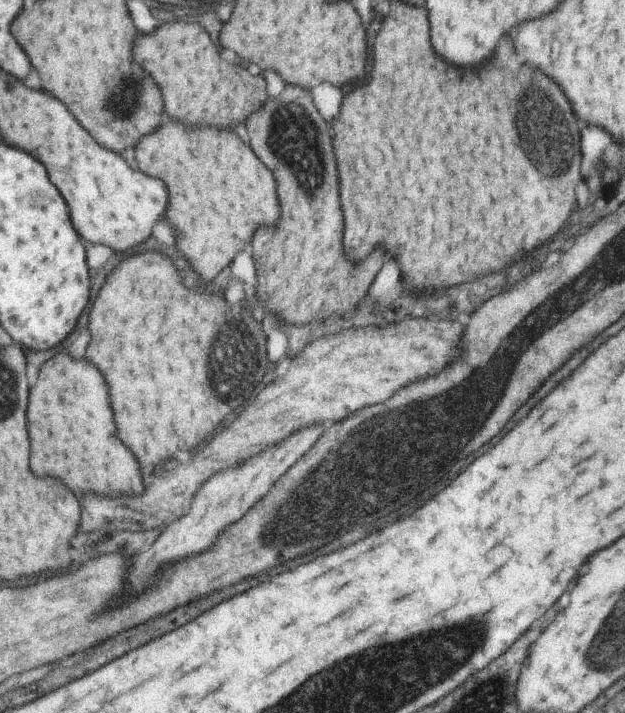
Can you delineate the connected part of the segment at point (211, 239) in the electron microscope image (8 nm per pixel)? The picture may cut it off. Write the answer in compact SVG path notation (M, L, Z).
M174 122L146 140L135 152L138 168L170 186L168 224L192 270L210 282L244 250L260 226L270 228L278 222L280 206L274 176L232 132L186 128Z

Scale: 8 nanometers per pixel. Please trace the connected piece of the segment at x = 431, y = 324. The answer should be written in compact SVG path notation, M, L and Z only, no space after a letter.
M420 318L418 322L412 320L412 322L404 322L404 324L396 324L396 326L392 326L392 324L382 328L375 326L355 328L353 326L336 335L316 334L316 340L306 345L292 358L288 372L284 376L280 376L278 380L274 380L272 384L268 384L262 392L258 392L250 404L252 408L247 406L246 410L239 414L228 428L224 427L219 431L206 446L206 450L200 452L196 456L196 460L192 460L192 464L188 464L188 466L178 464L168 474L153 476L151 486L146 488L144 494L140 496L148 496L154 501L154 504L169 510L174 518L188 514L193 498L201 486L219 471L239 467L245 461L264 453L266 449L270 449L285 439L288 440L291 435L302 429L312 425L324 426L324 424L328 424L326 420L330 420L330 424L337 423L338 420L348 418L350 414L358 412L364 406L380 404L380 402L388 400L398 388L402 388L410 382L426 380L430 376L440 374L448 364L452 364L460 356L462 332L464 332L464 326L460 322L450 322L450 320L434 322L434 320Z

